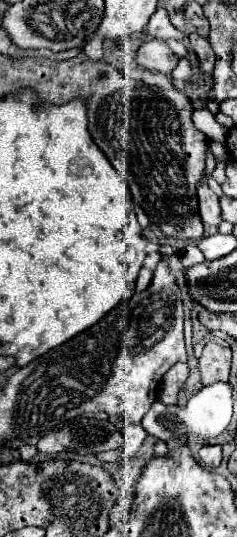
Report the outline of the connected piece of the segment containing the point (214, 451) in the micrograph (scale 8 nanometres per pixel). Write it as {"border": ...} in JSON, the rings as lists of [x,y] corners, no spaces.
{"border":[[[205,445],[199,449],[199,461],[209,467],[215,469],[221,463],[221,445]]]}

